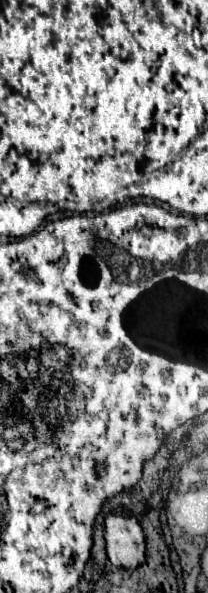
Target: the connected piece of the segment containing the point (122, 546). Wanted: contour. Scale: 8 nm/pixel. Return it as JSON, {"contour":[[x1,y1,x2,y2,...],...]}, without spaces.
{"contour":[[124,511,108,513,104,517,104,539,112,565,132,569,146,561,144,533,134,515,126,515]]}

